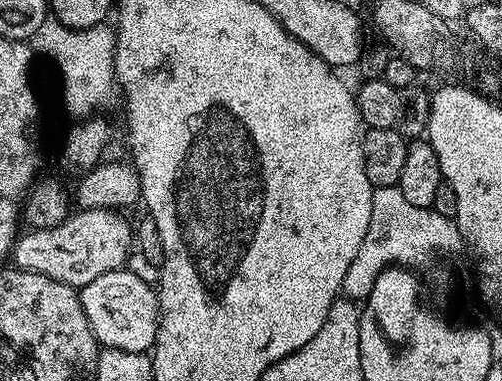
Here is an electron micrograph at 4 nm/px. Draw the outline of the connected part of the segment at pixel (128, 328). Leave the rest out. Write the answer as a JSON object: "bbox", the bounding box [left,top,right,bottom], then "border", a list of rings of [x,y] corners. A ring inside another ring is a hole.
{"bbox":[79,267,159,353],"border":[[[124,267],[97,275],[93,283],[79,289],[79,298],[89,327],[100,346],[134,353],[147,353],[159,330],[159,295],[143,277]]]}

